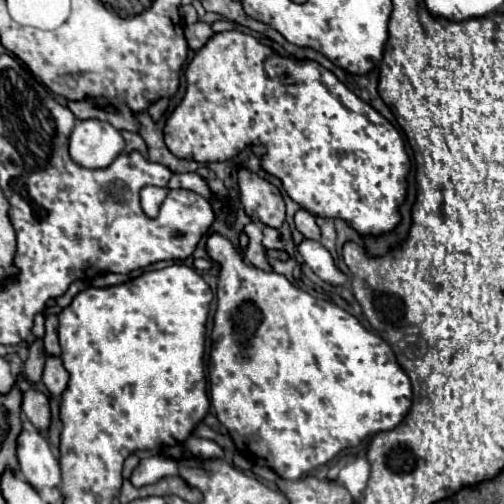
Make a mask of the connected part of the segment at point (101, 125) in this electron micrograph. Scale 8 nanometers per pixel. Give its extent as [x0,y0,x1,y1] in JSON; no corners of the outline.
[69,120,125,168]

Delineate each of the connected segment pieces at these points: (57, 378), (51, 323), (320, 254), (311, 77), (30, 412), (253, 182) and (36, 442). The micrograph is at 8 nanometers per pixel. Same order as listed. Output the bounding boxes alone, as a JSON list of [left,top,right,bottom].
[[43,358,69,396],[45,316,61,356],[297,238,349,284],[165,30,409,236],[23,388,51,434],[237,168,281,228],[17,430,61,490]]

